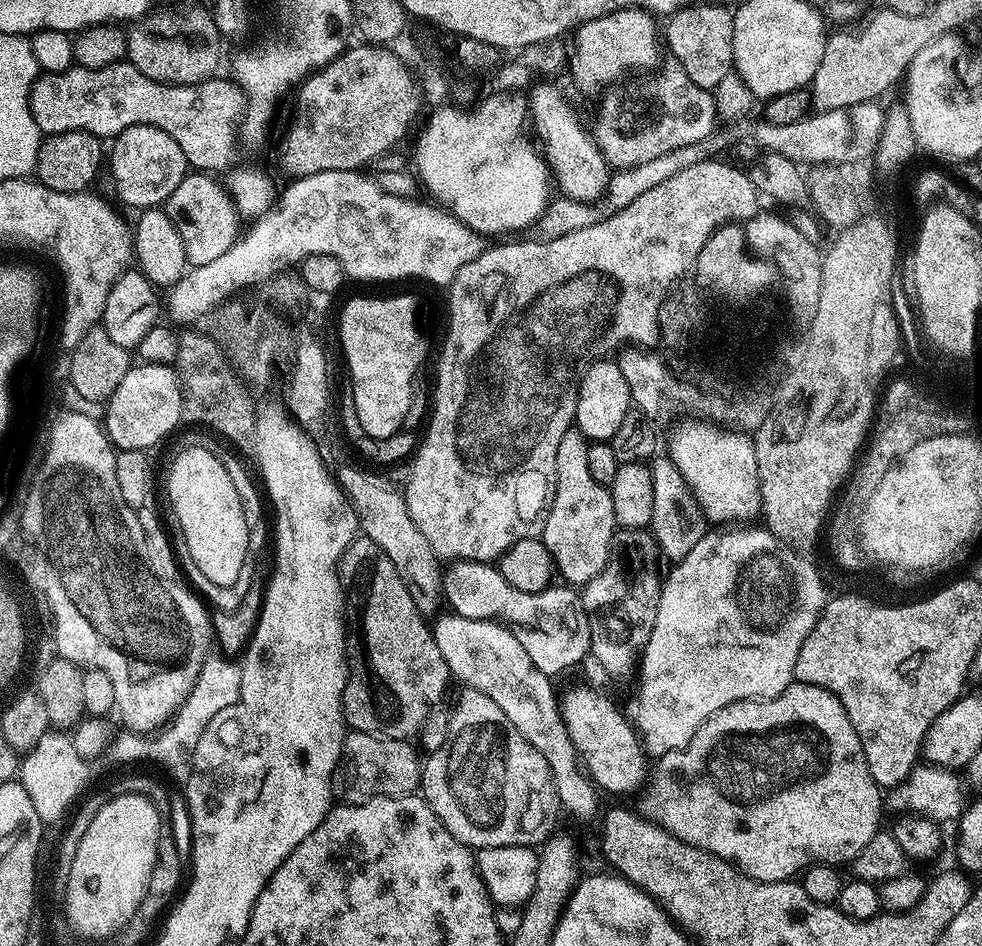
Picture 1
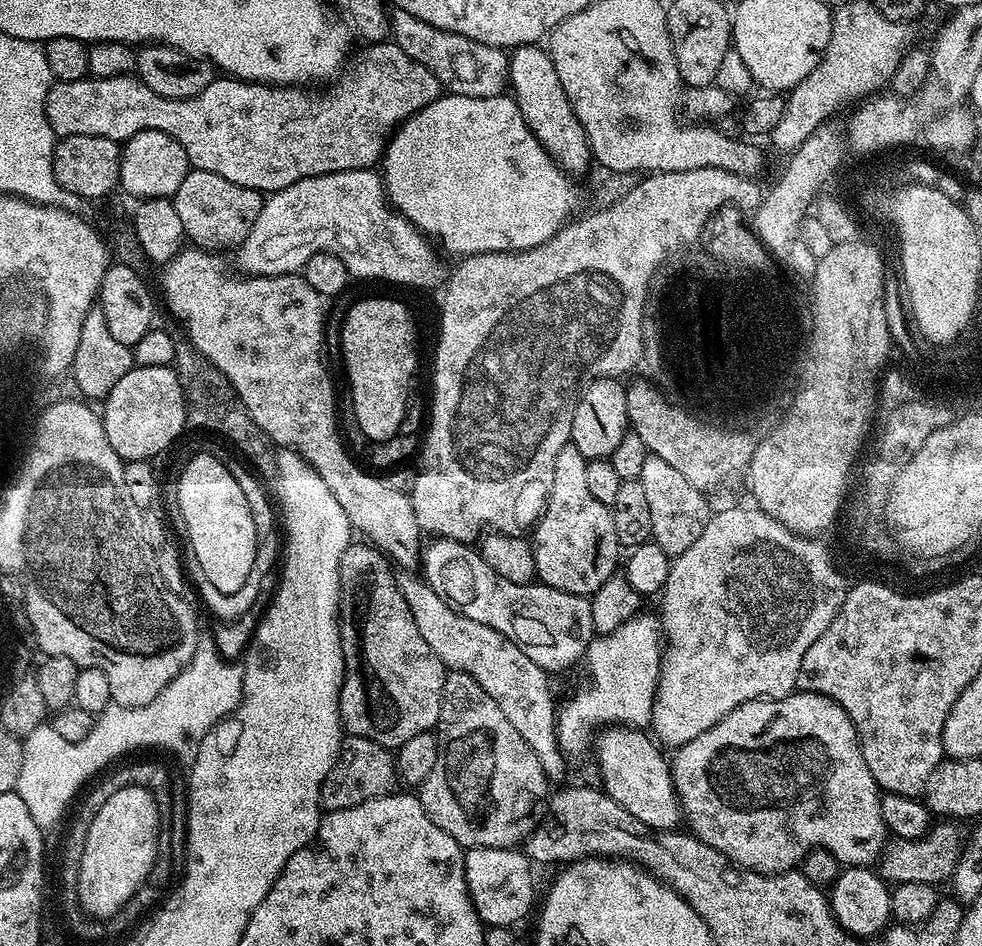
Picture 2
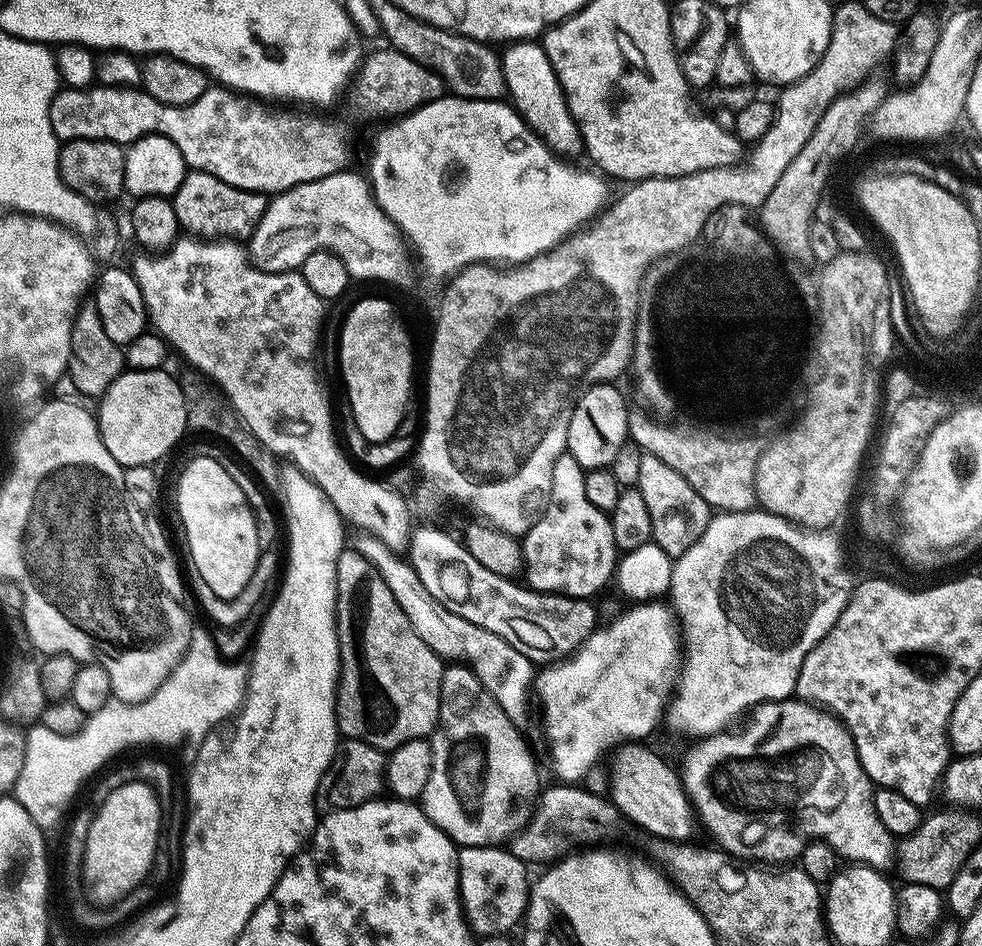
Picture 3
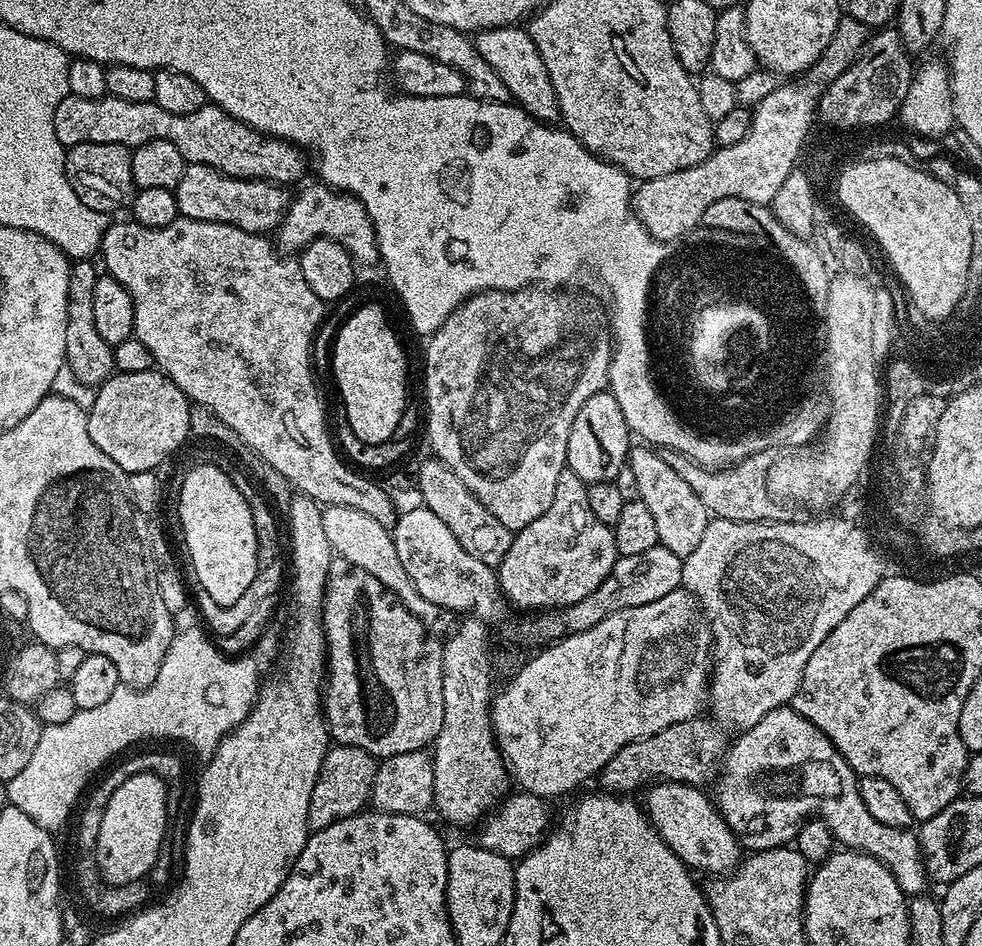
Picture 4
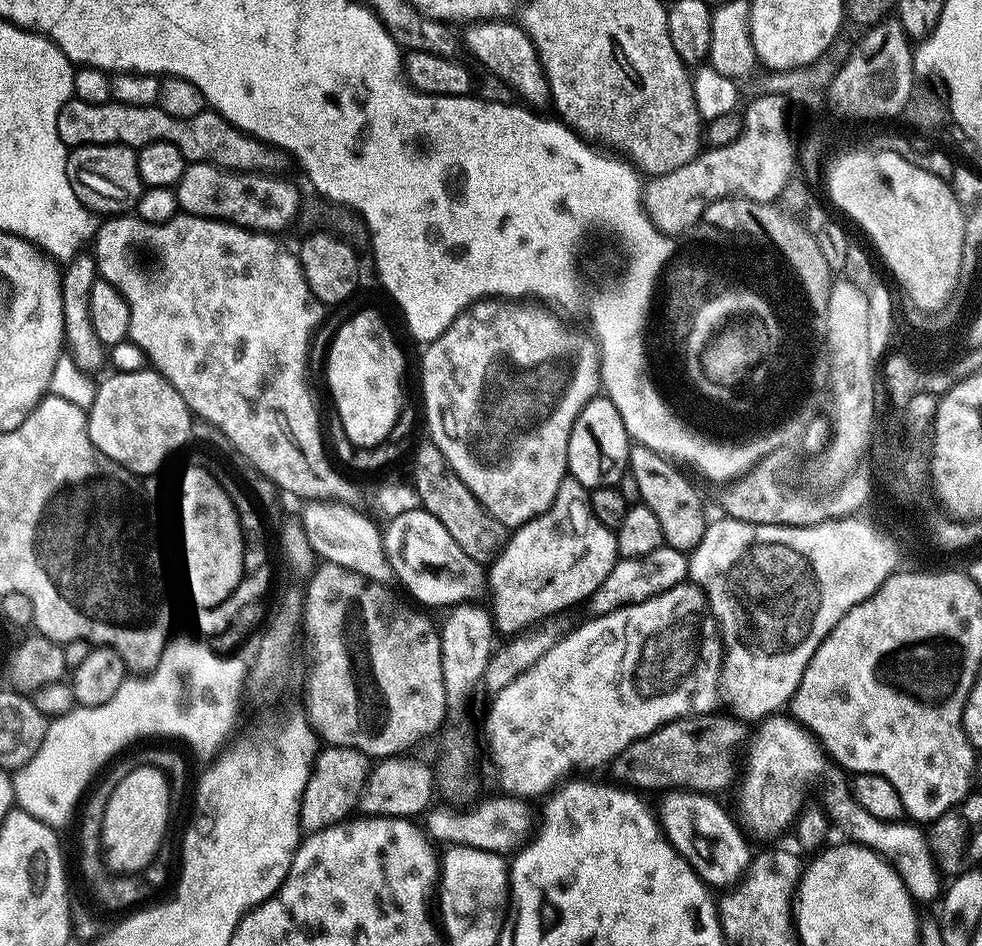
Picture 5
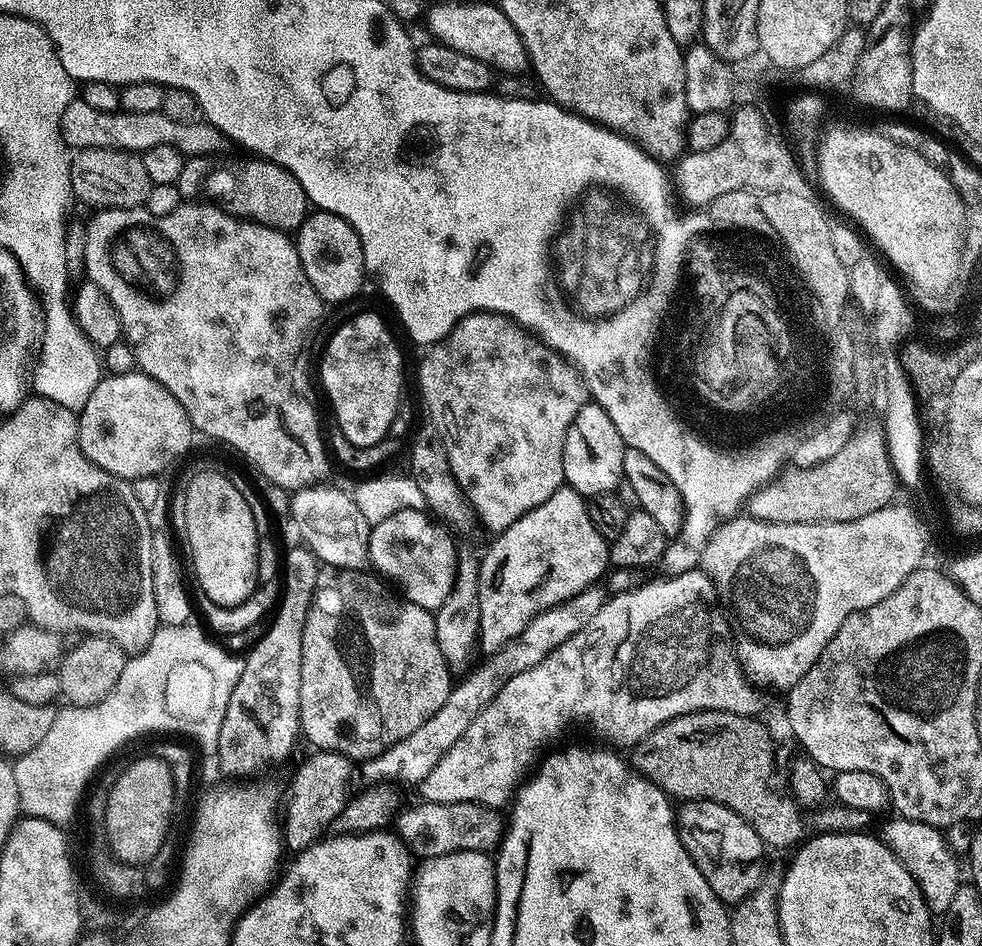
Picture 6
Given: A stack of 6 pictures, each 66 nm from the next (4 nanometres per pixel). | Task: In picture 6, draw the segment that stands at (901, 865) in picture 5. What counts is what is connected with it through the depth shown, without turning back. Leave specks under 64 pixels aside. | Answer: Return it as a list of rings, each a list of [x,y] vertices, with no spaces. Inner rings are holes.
[[[895,819],[885,822],[882,839],[888,845],[888,849],[896,855],[898,862],[902,862],[902,866],[906,866],[906,870],[912,875],[916,885],[920,887],[920,892],[928,902],[928,911],[933,914],[942,914],[948,909],[950,902],[954,899],[954,894],[958,893],[962,885],[962,879],[960,879],[960,868],[962,872],[961,861],[960,864],[956,861],[959,860],[957,853],[953,852],[947,835],[941,829],[929,824],[923,824],[917,820]]]

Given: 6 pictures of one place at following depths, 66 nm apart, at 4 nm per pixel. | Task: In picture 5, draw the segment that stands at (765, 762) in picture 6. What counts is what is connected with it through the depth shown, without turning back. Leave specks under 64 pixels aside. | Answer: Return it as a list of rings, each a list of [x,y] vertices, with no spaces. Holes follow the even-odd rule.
[[[731,714],[716,715],[684,716],[680,720],[671,720],[670,723],[664,724],[646,738],[638,738],[638,742],[626,746],[626,750],[622,750],[622,754],[618,754],[612,760],[610,771],[617,776],[613,777],[633,789],[649,788],[652,792],[660,792],[659,794],[667,793],[669,790],[720,794],[723,788],[730,787],[736,780],[736,763],[739,760],[741,763],[742,749],[749,739],[750,732],[744,729],[747,728],[745,721]]]

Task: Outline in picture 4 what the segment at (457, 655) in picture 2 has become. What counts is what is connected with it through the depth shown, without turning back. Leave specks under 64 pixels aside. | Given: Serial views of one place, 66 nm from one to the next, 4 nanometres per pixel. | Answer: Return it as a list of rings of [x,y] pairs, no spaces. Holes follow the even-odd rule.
[[[345,504],[325,507],[320,513],[320,525],[326,534],[326,542],[332,547],[333,553],[337,557],[347,560],[356,567],[361,567],[362,570],[368,572],[369,576],[382,582],[384,586],[390,586],[393,594],[400,597],[406,610],[410,610],[410,614],[417,616],[424,623],[425,628],[436,634],[444,634],[449,631],[449,613],[434,602],[422,598],[422,594],[418,594],[414,582],[410,582],[406,570],[402,570],[402,562],[398,562],[391,531],[385,525],[370,518],[368,514],[362,514],[360,510],[354,510]]]

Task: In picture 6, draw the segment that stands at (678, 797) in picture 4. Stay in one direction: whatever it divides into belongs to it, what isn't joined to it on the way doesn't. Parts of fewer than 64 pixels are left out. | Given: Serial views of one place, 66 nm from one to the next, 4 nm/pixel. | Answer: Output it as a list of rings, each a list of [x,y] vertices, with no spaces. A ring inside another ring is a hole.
[[[689,800],[679,805],[676,814],[676,831],[682,838],[682,846],[690,854],[690,858],[702,870],[702,878],[710,882],[710,890],[723,900],[725,905],[735,906],[741,904],[756,888],[762,883],[764,868],[760,865],[760,859],[766,853],[766,845],[758,838],[758,834],[753,830],[752,825],[748,824],[734,810],[722,806],[718,802],[706,802],[705,800]]]

